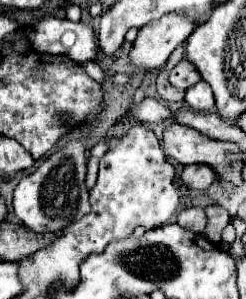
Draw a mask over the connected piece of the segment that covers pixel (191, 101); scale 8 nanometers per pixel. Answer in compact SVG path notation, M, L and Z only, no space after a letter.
M197 82L193 88L189 88L185 92L185 102L189 104L189 108L193 108L195 112L211 112L215 106L215 98L211 92L211 86L207 82Z

